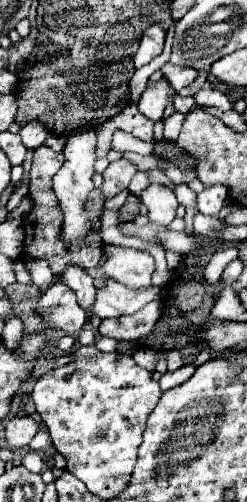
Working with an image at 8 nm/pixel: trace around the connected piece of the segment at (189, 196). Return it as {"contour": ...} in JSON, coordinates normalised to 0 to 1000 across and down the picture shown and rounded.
{"contour":[[[725,367],[725,371],[709,371],[709,390],[717,390],[717,398],[725,402],[741,402],[741,410],[749,410],[749,418],[757,418],[757,426],[749,426],[749,442],[765,442],[765,446],[781,446],[781,430],[806,422],[798,418],[798,386],[757,371],[757,367]]]}

